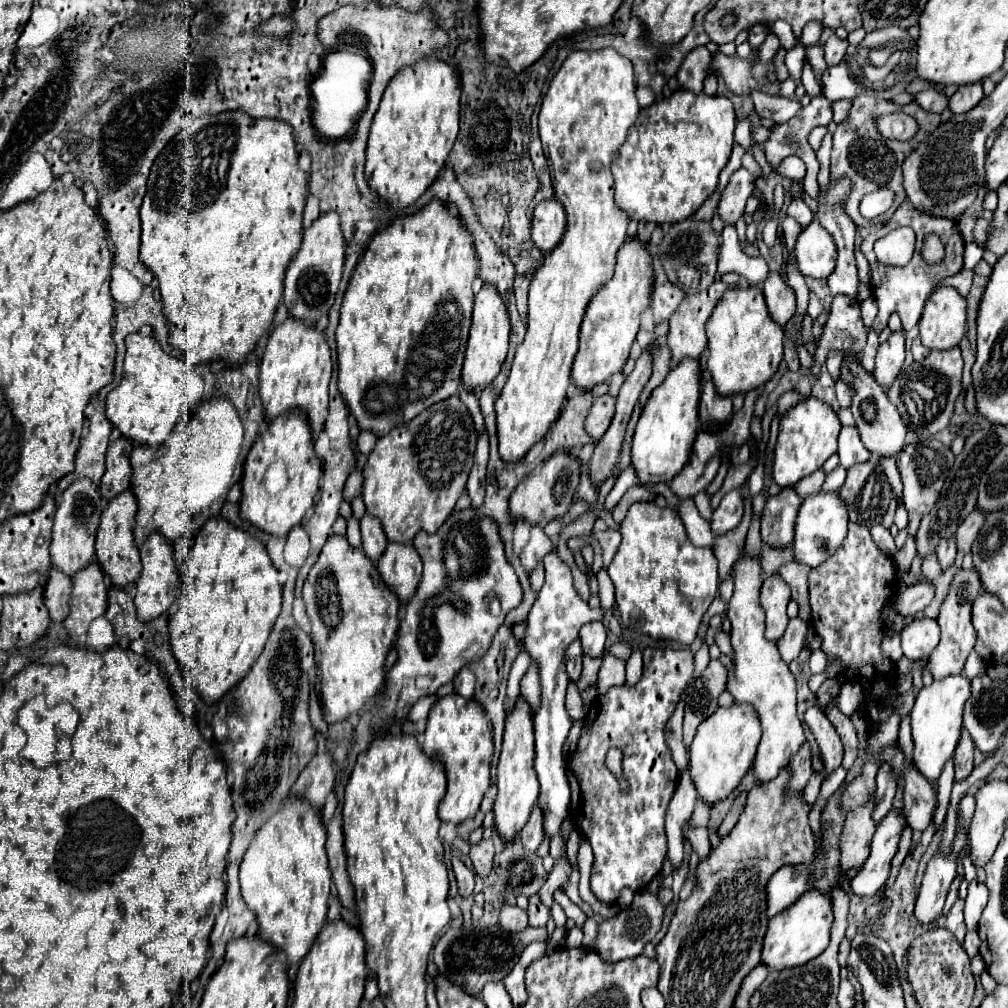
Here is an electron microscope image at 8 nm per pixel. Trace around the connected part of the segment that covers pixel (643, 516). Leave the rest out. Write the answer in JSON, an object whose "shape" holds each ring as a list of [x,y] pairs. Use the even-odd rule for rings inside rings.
{"shape":[[[636,502],[636,504],[632,504],[630,510],[628,510],[628,514],[626,514],[626,518],[622,520],[620,532],[622,532],[622,544],[620,544],[620,548],[618,548],[618,552],[616,552],[614,560],[612,560],[612,564],[608,566],[608,574],[610,574],[610,578],[612,578],[612,582],[614,582],[614,588],[616,588],[616,604],[618,604],[618,610],[620,610],[620,614],[622,614],[622,622],[628,626],[628,630],[636,630],[636,632],[648,634],[648,636],[652,636],[652,638],[664,638],[664,640],[676,640],[676,642],[680,642],[680,644],[690,644],[690,642],[696,638],[696,632],[698,632],[698,626],[700,626],[700,622],[702,622],[702,616],[706,614],[708,606],[712,604],[712,600],[714,600],[716,594],[718,594],[718,560],[716,560],[714,552],[712,552],[710,548],[698,548],[698,546],[694,546],[694,544],[690,542],[688,534],[686,534],[684,522],[682,522],[682,518],[678,516],[678,512],[672,510],[670,506],[660,508],[660,506],[656,506],[654,502]],[[636,614],[642,614],[642,618],[636,620]]]}

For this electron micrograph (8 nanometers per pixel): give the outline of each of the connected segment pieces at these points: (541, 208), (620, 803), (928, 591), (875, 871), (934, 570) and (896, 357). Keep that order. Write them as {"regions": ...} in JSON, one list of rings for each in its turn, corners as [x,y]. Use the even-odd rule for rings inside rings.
{"regions":[[[[558,200],[540,202],[532,214],[532,240],[542,252],[552,252],[564,238],[566,216]]],[[[656,650],[656,656],[644,652],[644,672],[638,684],[614,686],[594,700],[594,706],[590,708],[584,730],[580,734],[578,746],[568,758],[566,780],[572,790],[570,818],[576,822],[582,838],[592,846],[594,864],[590,888],[594,896],[604,904],[614,904],[624,888],[630,888],[634,892],[644,890],[650,884],[650,880],[660,872],[662,862],[666,858],[668,848],[664,834],[664,810],[676,792],[678,768],[672,762],[672,756],[664,744],[664,728],[692,672],[694,672],[694,654],[690,650]],[[612,746],[620,748],[624,754],[622,770],[630,786],[626,792],[620,788],[618,778],[604,766],[604,756]]],[[[920,582],[916,586],[908,586],[902,594],[896,596],[896,608],[900,616],[916,614],[918,610],[924,610],[934,596],[934,586],[930,582]]],[[[892,808],[878,824],[870,846],[870,858],[864,862],[858,876],[852,878],[852,892],[858,896],[872,896],[882,890],[890,876],[890,864],[898,850],[902,830],[908,826],[904,808]]],[[[932,554],[932,556],[928,556],[928,560],[924,560],[922,562],[922,578],[924,580],[930,580],[930,582],[936,582],[936,578],[940,576],[940,566],[938,566],[938,562],[936,562],[936,556]]],[[[896,330],[878,348],[876,366],[874,366],[874,372],[872,372],[876,382],[882,388],[888,388],[888,384],[898,376],[902,362],[904,362],[904,330]]]]}

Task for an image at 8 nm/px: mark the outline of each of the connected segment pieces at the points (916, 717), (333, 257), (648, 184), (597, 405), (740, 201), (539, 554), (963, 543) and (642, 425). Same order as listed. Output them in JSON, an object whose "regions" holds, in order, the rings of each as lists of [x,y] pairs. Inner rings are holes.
{"regions":[[[[948,676],[934,680],[922,688],[912,708],[912,736],[914,736],[914,766],[926,780],[938,780],[944,762],[954,754],[962,730],[962,710],[970,696],[970,680],[966,676]]],[[[336,212],[320,214],[312,222],[312,226],[304,230],[302,246],[294,256],[292,264],[288,266],[284,280],[284,304],[294,318],[306,320],[308,324],[316,324],[320,316],[328,314],[342,278],[344,250],[346,242],[340,228],[340,216]]],[[[678,88],[670,98],[654,102],[648,108],[642,108],[636,124],[630,128],[630,136],[618,148],[612,162],[612,174],[616,180],[614,184],[616,204],[624,212],[628,212],[628,216],[634,220],[672,224],[676,220],[688,218],[716,190],[718,174],[726,166],[732,152],[734,128],[736,128],[734,104],[726,96],[718,94],[716,96],[708,96],[704,92],[694,94],[686,88]]],[[[610,394],[598,396],[594,400],[594,406],[590,408],[590,414],[586,418],[586,432],[594,440],[600,440],[606,434],[606,430],[612,422],[612,416],[614,416],[614,408],[616,408],[616,398]]],[[[742,166],[732,176],[728,186],[724,188],[718,204],[718,214],[724,222],[736,224],[736,220],[742,216],[748,196],[754,190],[754,176]]],[[[534,524],[532,526],[532,532],[530,532],[530,540],[528,540],[528,544],[524,546],[524,550],[520,554],[520,560],[522,560],[524,568],[526,568],[526,572],[532,572],[532,568],[538,562],[542,562],[544,556],[548,552],[552,552],[552,550],[554,550],[554,546],[552,546],[550,538],[544,534],[542,526],[540,524]]],[[[974,510],[964,522],[962,522],[962,526],[956,530],[956,534],[954,534],[954,538],[956,538],[956,548],[960,550],[960,552],[970,552],[970,548],[972,548],[972,542],[974,542],[974,536],[976,536],[976,532],[980,530],[980,526],[984,524],[984,514],[980,514],[978,510]]],[[[682,360],[676,368],[668,372],[668,378],[652,392],[646,402],[642,416],[634,430],[632,440],[632,466],[636,468],[640,482],[668,482],[674,478],[688,462],[692,444],[696,440],[698,424],[698,402],[702,388],[702,368],[698,360]]]]}

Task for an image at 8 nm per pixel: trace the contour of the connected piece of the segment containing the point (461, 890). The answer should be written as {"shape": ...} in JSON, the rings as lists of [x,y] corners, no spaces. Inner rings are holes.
{"shape":[[[458,858],[452,860],[452,870],[454,870],[456,882],[458,882],[458,894],[464,896],[464,898],[470,896],[472,890],[474,890],[474,876],[472,876],[472,872]]]}

